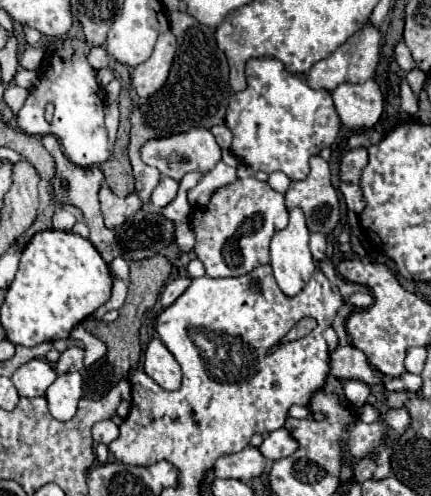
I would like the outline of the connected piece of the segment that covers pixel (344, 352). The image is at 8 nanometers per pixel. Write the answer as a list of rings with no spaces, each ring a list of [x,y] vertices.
[[[339,345],[333,351],[333,369],[331,369],[331,373],[337,379],[359,379],[367,385],[383,383],[381,377],[365,361],[363,351],[359,351],[353,345]]]

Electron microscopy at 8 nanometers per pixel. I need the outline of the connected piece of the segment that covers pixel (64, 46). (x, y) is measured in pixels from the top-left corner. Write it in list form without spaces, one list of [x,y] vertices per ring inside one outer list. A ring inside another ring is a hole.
[[[61,39],[49,43],[47,49],[53,53],[49,59],[49,69],[43,71],[37,85],[29,91],[29,97],[21,111],[17,113],[19,129],[27,135],[55,135],[63,147],[69,161],[79,167],[91,167],[105,163],[109,159],[109,141],[103,121],[105,111],[105,91],[97,83],[95,69],[87,61],[87,43],[83,39]],[[53,103],[53,121],[45,121],[45,105]]]

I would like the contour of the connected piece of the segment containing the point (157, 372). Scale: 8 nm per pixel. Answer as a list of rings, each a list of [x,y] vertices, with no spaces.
[[[151,339],[145,349],[145,373],[167,391],[181,385],[181,367],[161,339]]]

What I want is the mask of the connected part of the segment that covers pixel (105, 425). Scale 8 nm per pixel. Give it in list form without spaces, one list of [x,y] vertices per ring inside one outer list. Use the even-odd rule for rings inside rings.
[[[99,421],[93,427],[93,439],[95,443],[105,443],[109,445],[111,441],[115,441],[119,437],[119,427],[113,421]]]

